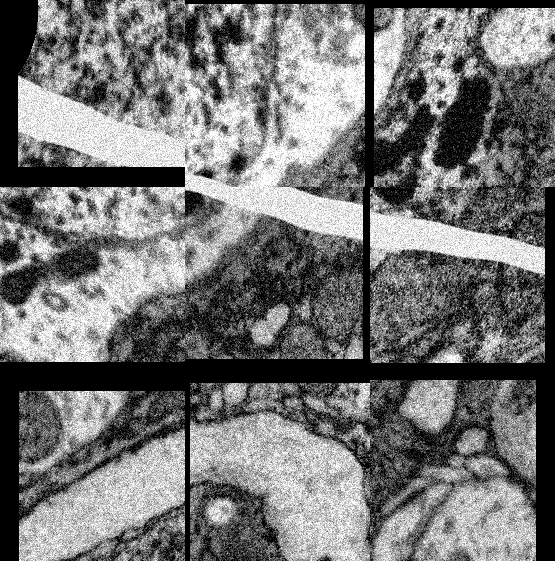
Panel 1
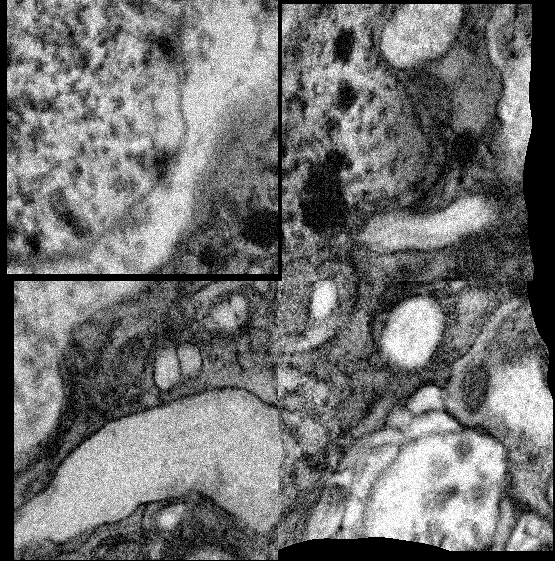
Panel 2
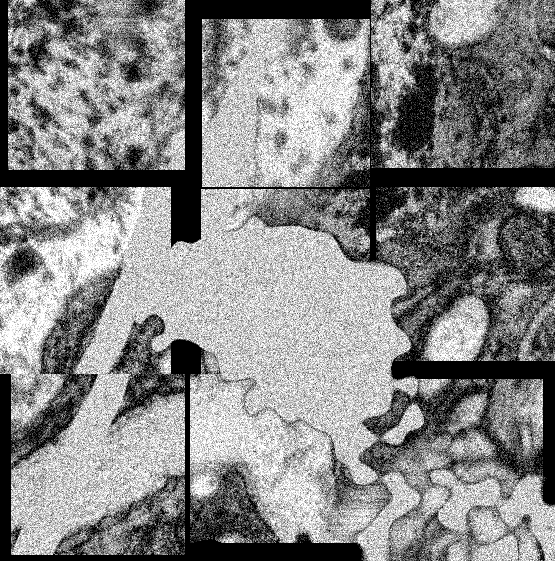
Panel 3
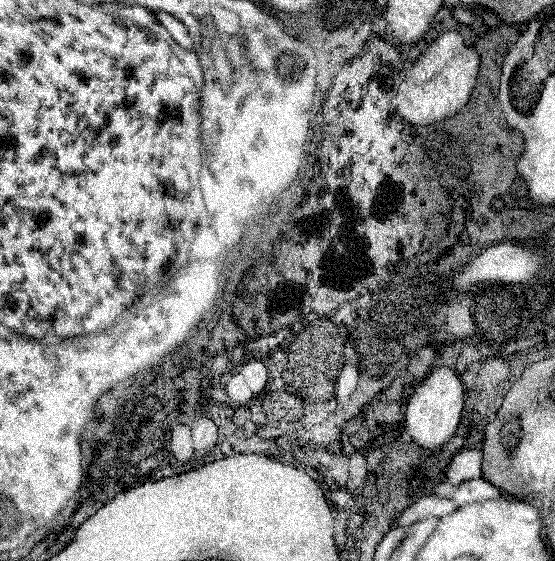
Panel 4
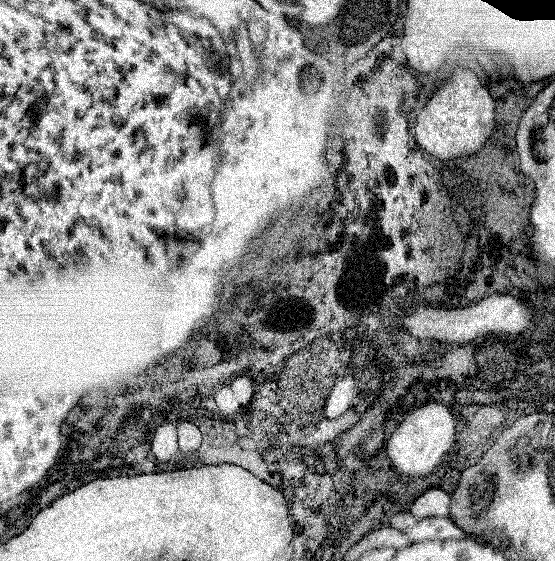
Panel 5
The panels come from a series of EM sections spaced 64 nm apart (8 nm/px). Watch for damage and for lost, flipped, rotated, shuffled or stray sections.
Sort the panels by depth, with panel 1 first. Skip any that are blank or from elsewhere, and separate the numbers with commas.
1, 3, 4, 5, 2

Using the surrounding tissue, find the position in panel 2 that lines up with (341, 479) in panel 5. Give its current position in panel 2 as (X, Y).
(337, 384)

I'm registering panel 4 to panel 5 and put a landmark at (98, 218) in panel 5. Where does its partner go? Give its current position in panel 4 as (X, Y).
(92, 230)

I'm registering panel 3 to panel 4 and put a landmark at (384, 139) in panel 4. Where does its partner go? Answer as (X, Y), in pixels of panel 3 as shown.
(414, 58)

